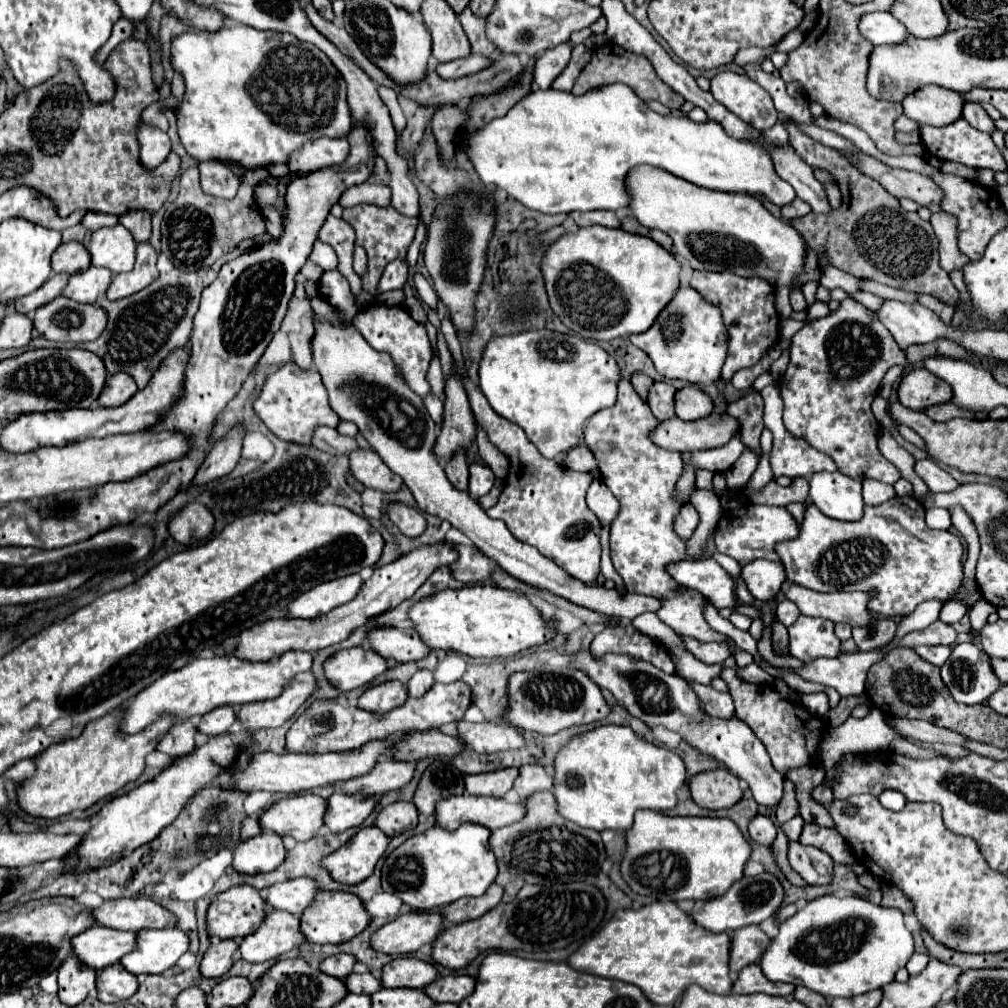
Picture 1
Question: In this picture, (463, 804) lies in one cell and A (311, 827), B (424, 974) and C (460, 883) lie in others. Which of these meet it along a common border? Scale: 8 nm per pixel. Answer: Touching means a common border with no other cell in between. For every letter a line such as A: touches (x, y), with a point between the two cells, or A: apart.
A: apart
B: apart
C: touches (464, 822)

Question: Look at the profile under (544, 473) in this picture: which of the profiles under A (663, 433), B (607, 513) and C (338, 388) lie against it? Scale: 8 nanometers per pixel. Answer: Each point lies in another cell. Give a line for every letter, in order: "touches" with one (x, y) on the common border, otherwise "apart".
A: apart
B: touches (589, 506)
C: touches (537, 550)

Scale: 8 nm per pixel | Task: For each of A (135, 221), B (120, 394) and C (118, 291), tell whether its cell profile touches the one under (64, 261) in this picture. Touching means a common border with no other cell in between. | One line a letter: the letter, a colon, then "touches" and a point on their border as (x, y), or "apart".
A: apart
B: apart
C: apart

